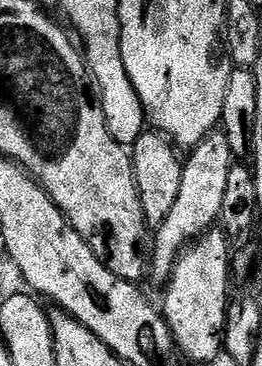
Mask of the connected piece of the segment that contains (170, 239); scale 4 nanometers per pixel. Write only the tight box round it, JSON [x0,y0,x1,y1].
[149,128,234,284]

